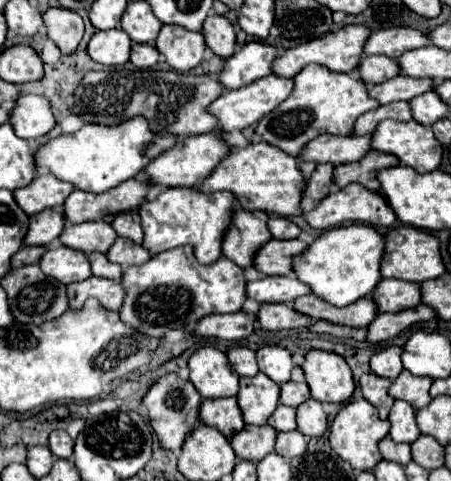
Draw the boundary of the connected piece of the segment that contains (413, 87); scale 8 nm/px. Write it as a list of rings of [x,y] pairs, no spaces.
[[[397,75],[385,83],[371,85],[369,97],[377,99],[381,105],[389,105],[395,101],[411,101],[411,97],[417,97],[419,93],[425,93],[431,89],[433,89],[433,81],[429,79],[413,79],[413,77]]]

